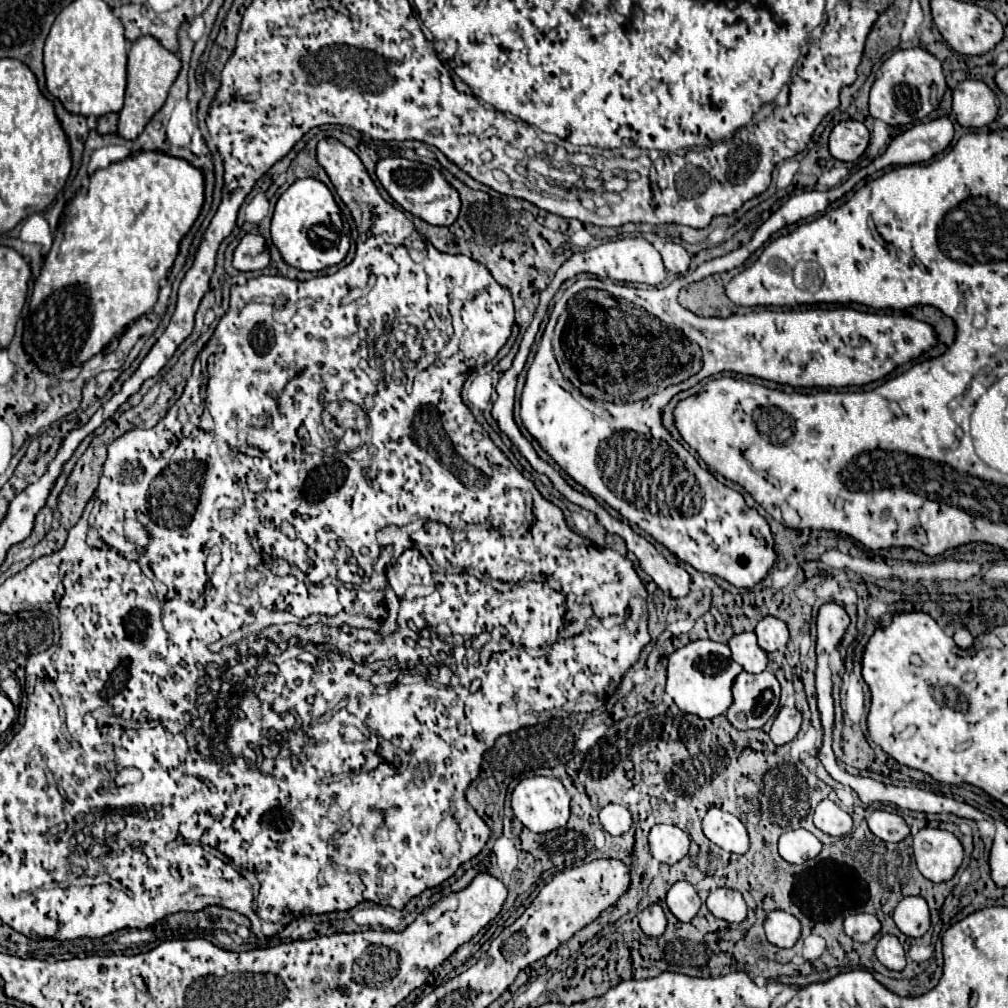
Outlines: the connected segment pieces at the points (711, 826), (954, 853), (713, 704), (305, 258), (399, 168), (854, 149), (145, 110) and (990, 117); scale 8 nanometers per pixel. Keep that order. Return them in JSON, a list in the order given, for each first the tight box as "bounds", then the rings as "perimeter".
[{"bounds":[703,807,749,855],"perimeter":[[[717,807],[707,811],[703,819],[703,833],[709,841],[713,841],[729,853],[743,855],[749,849],[747,827],[735,815],[721,811]]]},{"bounds":[913,827,963,883],"perimeter":[[[925,827],[913,837],[913,857],[925,879],[943,883],[957,873],[963,861],[963,847],[953,833]]]},{"bounds":[665,639,743,719],"perimeter":[[[697,639],[677,649],[669,657],[665,691],[673,697],[675,705],[683,713],[693,713],[701,719],[713,719],[723,715],[733,705],[733,683],[741,671],[743,667],[731,659],[729,645]]]},{"bounds":[271,179,351,271],"perimeter":[[[299,179],[279,197],[275,205],[271,237],[285,263],[291,267],[301,271],[323,271],[339,265],[345,259],[349,251],[351,229],[325,183],[319,179]]]},{"bounds":[377,157,461,227],"perimeter":[[[387,157],[377,163],[377,177],[381,185],[387,189],[387,193],[409,213],[415,217],[431,223],[431,225],[441,225],[449,227],[457,221],[459,211],[461,211],[461,199],[457,189],[453,189],[443,173],[435,167],[429,167],[419,161],[409,161],[405,157]]]},{"bounds":[829,121,869,161],"perimeter":[[[841,121],[829,137],[829,151],[839,161],[855,161],[869,145],[869,129],[861,121]]]},{"bounds":[119,35,181,139],"perimeter":[[[153,35],[139,37],[129,49],[127,63],[127,91],[125,91],[125,107],[119,111],[119,135],[125,139],[137,139],[145,129],[149,119],[163,107],[171,85],[175,83],[181,71],[181,57],[161,45]]]},{"bounds":[953,79,997,127],"perimeter":[[[967,79],[953,91],[953,113],[963,127],[983,127],[997,119],[997,95],[983,81]]]}]

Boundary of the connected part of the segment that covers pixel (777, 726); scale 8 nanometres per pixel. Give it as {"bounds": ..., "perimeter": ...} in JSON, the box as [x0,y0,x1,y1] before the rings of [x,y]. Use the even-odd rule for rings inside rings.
{"bounds":[769,707,803,745],"perimeter":[[[783,707],[777,715],[777,719],[773,721],[773,727],[769,731],[771,739],[775,745],[785,745],[789,741],[795,739],[795,735],[799,733],[803,723],[803,715],[801,711],[797,711],[795,707]]]}

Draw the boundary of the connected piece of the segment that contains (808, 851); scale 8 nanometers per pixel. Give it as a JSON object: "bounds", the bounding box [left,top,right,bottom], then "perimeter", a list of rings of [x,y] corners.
{"bounds":[779,829,823,865],"perimeter":[[[805,829],[787,831],[779,837],[779,855],[793,865],[801,865],[819,855],[823,843]]]}

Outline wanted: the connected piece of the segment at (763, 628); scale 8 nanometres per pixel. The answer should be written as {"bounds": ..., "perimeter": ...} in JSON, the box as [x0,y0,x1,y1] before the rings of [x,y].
{"bounds":[755,617,789,653],"perimeter":[[[765,617],[763,621],[759,621],[755,633],[759,637],[759,647],[767,653],[779,651],[789,643],[789,627],[783,619],[777,617]]]}

